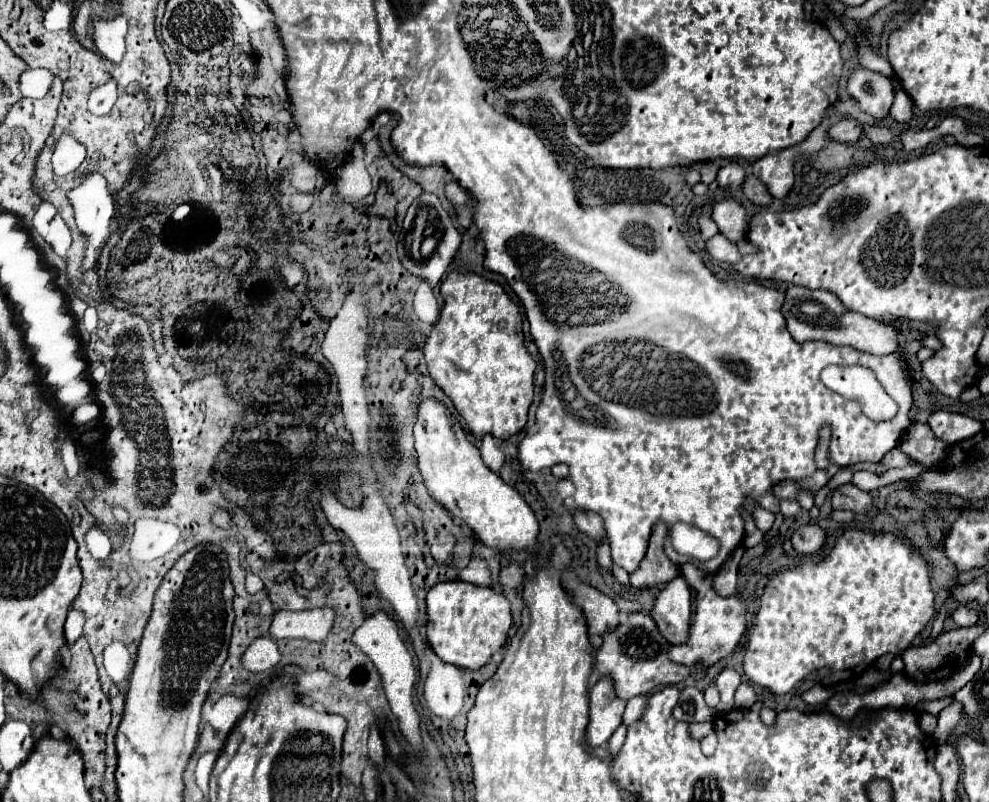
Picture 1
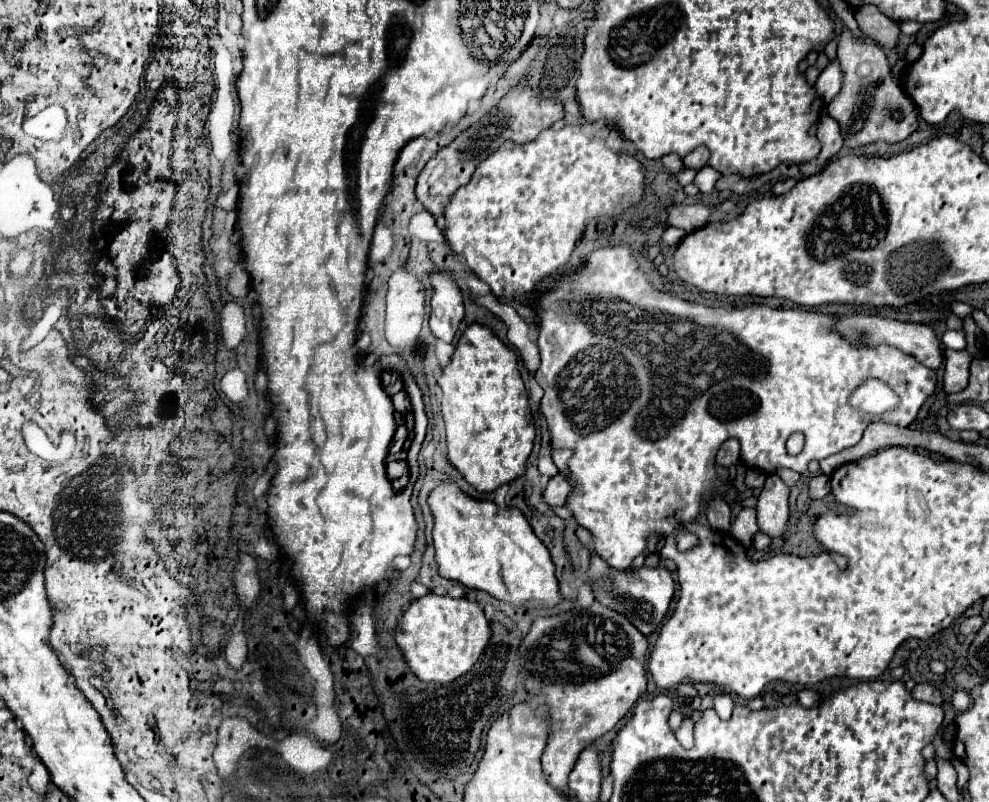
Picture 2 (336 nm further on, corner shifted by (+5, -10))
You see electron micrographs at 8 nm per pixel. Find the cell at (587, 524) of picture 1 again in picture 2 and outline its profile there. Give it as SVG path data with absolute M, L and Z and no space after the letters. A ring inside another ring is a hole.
M559 473L555 477L551 477L551 481L547 483L545 491L543 491L543 501L549 507L563 507L567 503L567 495L571 491L569 481Z

